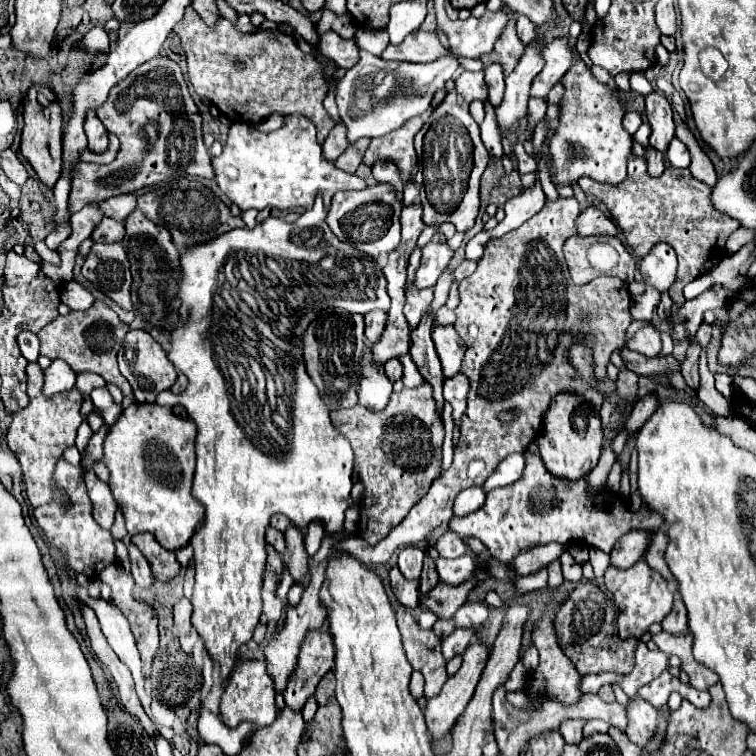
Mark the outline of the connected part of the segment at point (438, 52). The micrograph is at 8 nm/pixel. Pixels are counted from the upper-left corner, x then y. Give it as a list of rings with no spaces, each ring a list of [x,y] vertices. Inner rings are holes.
[[[416,29],[412,31],[400,45],[388,45],[382,53],[382,59],[396,59],[396,61],[412,61],[412,63],[428,63],[440,57],[450,55],[448,47],[444,47],[438,39],[438,33]]]

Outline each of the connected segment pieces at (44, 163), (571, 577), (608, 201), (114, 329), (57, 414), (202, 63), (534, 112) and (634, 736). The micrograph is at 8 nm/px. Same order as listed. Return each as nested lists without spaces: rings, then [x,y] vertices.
[[[30,87],[26,99],[22,101],[22,115],[24,115],[24,129],[22,129],[22,155],[34,167],[38,179],[48,187],[54,189],[60,177],[60,163],[62,163],[62,109],[60,101],[54,97],[50,87]]]
[[[562,553],[560,563],[562,563],[562,573],[564,573],[566,581],[578,583],[582,579],[582,567],[570,557],[570,553]]]
[[[634,153],[628,157],[628,175],[620,185],[600,185],[600,183],[594,183],[590,177],[580,177],[578,185],[582,187],[584,193],[598,197],[608,207],[614,223],[624,233],[628,247],[632,249],[632,253],[638,259],[646,257],[646,253],[650,253],[650,249],[656,243],[668,243],[670,247],[674,247],[674,251],[678,255],[678,275],[676,275],[676,283],[670,287],[670,299],[674,301],[676,307],[682,307],[682,303],[686,301],[682,289],[696,277],[708,273],[722,257],[726,257],[726,241],[738,229],[738,221],[730,221],[730,217],[718,217],[718,213],[714,213],[714,209],[710,209],[710,187],[706,183],[698,181],[690,173],[690,169],[674,169],[672,167],[672,169],[666,169],[660,177],[652,177],[646,171],[646,159],[638,157]]]
[[[95,301],[85,311],[71,311],[67,315],[59,315],[52,323],[38,331],[40,339],[40,355],[48,359],[66,361],[74,373],[92,371],[100,375],[106,383],[114,383],[124,395],[132,395],[128,381],[122,377],[116,365],[116,353],[122,347],[124,335],[128,333],[128,325],[118,319],[118,315],[106,307],[102,301]]]
[[[28,362],[26,375],[27,393],[30,401],[28,401],[26,409],[12,413],[12,421],[10,421],[8,433],[6,433],[6,443],[22,465],[24,483],[26,483],[26,497],[28,497],[30,505],[40,507],[52,499],[66,501],[66,497],[62,493],[54,491],[54,487],[52,487],[52,471],[54,471],[56,461],[62,457],[64,449],[74,445],[76,429],[82,423],[80,407],[84,403],[84,395],[78,389],[70,389],[66,393],[58,393],[58,395],[46,399],[40,393],[44,375],[42,375],[37,362]]]
[[[188,7],[182,21],[176,23],[174,33],[180,37],[182,49],[186,51],[188,79],[194,91],[216,105],[230,121],[256,125],[272,113],[302,113],[316,125],[318,143],[322,143],[334,127],[322,107],[328,91],[322,65],[312,55],[304,53],[292,35],[278,29],[260,29],[244,35],[226,19],[218,19],[214,27],[208,27],[192,7]]]
[[[532,97],[530,103],[528,103],[528,113],[530,113],[530,125],[528,129],[532,129],[544,115],[546,115],[546,99],[540,99],[540,97]]]
[[[636,695],[636,697],[630,697],[626,705],[626,717],[628,717],[628,727],[626,727],[628,739],[644,747],[656,729],[656,719],[658,719],[656,709],[640,695]]]

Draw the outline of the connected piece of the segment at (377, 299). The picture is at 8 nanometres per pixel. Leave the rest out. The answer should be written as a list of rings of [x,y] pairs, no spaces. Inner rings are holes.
[[[318,193],[318,197],[316,197],[316,201],[314,201],[314,207],[312,207],[312,209],[310,209],[310,211],[306,211],[306,213],[304,213],[304,215],[302,215],[302,217],[300,217],[300,219],[298,219],[298,221],[296,221],[296,223],[294,223],[294,225],[282,225],[282,219],[274,219],[274,217],[268,217],[268,219],[264,219],[264,221],[262,221],[262,223],[258,223],[258,225],[256,225],[256,227],[254,227],[254,229],[248,229],[248,227],[242,227],[242,229],[232,229],[232,231],[228,231],[228,233],[224,233],[224,235],[220,235],[220,237],[216,237],[216,239],[212,239],[212,241],[206,241],[206,243],[198,243],[198,245],[192,245],[192,247],[190,247],[190,249],[182,249],[182,251],[180,251],[180,265],[182,265],[182,267],[180,267],[180,275],[182,275],[182,277],[180,277],[180,279],[182,279],[182,281],[180,281],[180,283],[178,283],[178,299],[180,299],[180,309],[178,309],[178,325],[174,325],[174,329],[172,329],[172,333],[170,333],[170,345],[172,345],[172,349],[170,349],[170,351],[168,351],[168,359],[170,359],[170,361],[172,361],[172,363],[174,363],[174,365],[176,365],[176,369],[180,369],[180,371],[182,371],[182,373],[184,373],[184,375],[186,375],[186,377],[188,377],[188,387],[186,387],[186,389],[184,389],[184,391],[182,391],[182,393],[180,393],[180,395],[172,395],[172,393],[170,393],[170,391],[164,391],[164,395],[162,395],[162,397],[164,397],[164,401],[166,401],[166,399],[168,399],[168,397],[170,397],[170,399],[168,399],[168,401],[170,401],[170,403],[176,403],[176,405],[182,405],[182,407],[184,407],[184,409],[186,409],[186,411],[188,411],[188,415],[190,415],[190,417],[192,417],[192,419],[194,419],[194,423],[196,423],[196,427],[198,427],[198,435],[196,435],[196,473],[194,473],[194,487],[192,487],[192,497],[194,497],[194,499],[196,499],[196,501],[198,501],[198,503],[202,503],[202,505],[204,505],[204,511],[206,511],[206,513],[204,513],[204,525],[202,525],[202,527],[200,527],[200,529],[198,529],[198,533],[194,533],[194,535],[192,535],[192,539],[190,539],[190,545],[192,545],[192,547],[194,547],[194,567],[196,567],[196,585],[194,585],[194,595],[192,595],[192,605],[194,605],[194,611],[192,611],[192,625],[194,625],[194,627],[196,627],[196,631],[198,631],[198,633],[200,633],[200,637],[202,637],[202,639],[204,639],[204,647],[206,647],[206,651],[208,651],[208,653],[210,653],[210,657],[212,657],[212,659],[216,659],[216,661],[218,661],[218,663],[220,663],[220,667],[222,667],[222,677],[224,677],[224,679],[226,679],[226,677],[228,677],[228,675],[230,675],[230,671],[232,671],[232,667],[234,667],[234,663],[236,663],[236,651],[238,651],[238,647],[240,647],[240,645],[242,645],[242,643],[248,643],[248,641],[250,641],[250,639],[252,639],[252,633],[254,633],[254,627],[256,627],[256,625],[258,625],[258,617],[260,617],[260,613],[262,613],[262,599],[260,599],[260,589],[262,589],[262,573],[264,573],[264,565],[266,565],[266,539],[264,539],[264,533],[266,533],[266,529],[268,529],[268,525],[270,525],[270,517],[272,517],[272,515],[274,515],[274,513],[282,513],[282,515],[286,515],[286,517],[288,517],[288,519],[290,519],[290,523],[292,523],[292,525],[294,525],[294,527],[296,527],[296,529],[300,529],[300,531],[306,531],[306,529],[308,529],[308,525],[310,525],[310,523],[312,523],[312,521],[320,521],[320,523],[322,523],[322,525],[324,525],[324,531],[326,531],[326,535],[330,535],[330,533],[342,533],[342,531],[344,531],[344,511],[346,511],[346,509],[348,509],[348,507],[350,507],[350,505],[352,505],[352,497],[350,497],[350,489],[352,489],[352,469],[354,469],[354,453],[352,453],[352,449],[350,449],[350,443],[348,443],[348,441],[346,441],[346,439],[344,439],[344,437],[342,437],[342,435],[340,435],[340,433],[338,433],[338,431],[336,431],[336,427],[334,427],[334,425],[332,425],[332,421],[330,421],[330,409],[328,409],[328,405],[326,405],[326,403],[324,403],[324,399],[322,399],[322,397],[320,397],[320,393],[318,393],[318,389],[316,389],[316,385],[314,385],[314,383],[312,383],[312,379],[310,379],[310,377],[308,377],[308,373],[306,373],[306,365],[304,365],[304,357],[302,357],[302,335],[304,335],[304,331],[306,331],[306,329],[308,329],[308,325],[310,325],[310,323],[312,323],[312,321],[314,321],[314,317],[316,317],[316,309],[322,309],[322,307],[328,307],[328,305],[340,305],[340,307],[342,307],[342,309],[346,309],[346,311],[352,311],[352,313],[362,313],[362,315],[364,315],[364,313],[368,313],[368,311],[372,311],[372,309],[382,309],[382,311],[386,311],[386,309],[388,309],[388,307],[390,307],[390,297],[388,297],[388,293],[386,293],[386,279],[384,279],[384,273],[382,273],[382,271],[380,271],[380,269],[378,269],[378,265],[376,265],[376,261],[374,261],[374,271],[372,271],[372,273],[368,273],[368,271],[366,271],[366,263],[368,263],[368,261],[364,261],[364,259],[368,259],[368,257],[366,257],[366,255],[364,255],[364,253],[360,253],[360,251],[358,251],[358,249],[354,249],[354,245],[350,245],[350,243],[342,243],[342,241],[340,241],[340,239],[338,239],[338,237],[336,237],[336,235],[334,235],[334,233],[332,233],[332,231],[330,231],[330,227],[328,227],[328,225],[326,225],[326,221],[324,221],[324,217],[326,217],[326,211],[324,211],[324,201],[322,201],[322,193]],[[252,255],[266,255],[266,257],[272,257],[272,259],[276,259],[276,261],[270,261],[270,263],[268,263],[268,271],[270,271],[270,273],[272,273],[272,277],[250,277],[250,279],[244,279],[244,281],[242,281],[242,285],[240,285],[240,281],[238,281],[238,283],[236,283],[236,285],[232,285],[232,289],[230,289],[230,287],[228,287],[228,285],[230,285],[230,283],[226,283],[226,281],[222,281],[222,275],[226,275],[226,263],[230,263],[230,261],[232,261],[232,263],[236,263],[236,259],[238,259],[238,271],[240,271],[240,269],[242,269],[242,267],[240,267],[240,265],[244,265],[244,263],[246,263],[246,261],[248,261],[248,263],[250,263],[250,257],[252,257]],[[240,289],[244,289],[244,291],[246,291],[246,293],[250,293],[250,295],[252,295],[252,299],[254,299],[254,301],[256,301],[256,303],[258,303],[258,305],[256,305],[256,307],[248,307],[248,305],[246,305],[246,303],[244,303],[244,305],[240,305],[240,303],[238,303],[238,299],[240,299]],[[294,309],[302,309],[302,317],[290,317],[290,315],[292,315],[292,313],[298,313],[298,311],[294,311]],[[272,349],[278,349],[278,353],[280,353],[280,355],[288,355],[288,357],[290,357],[290,359],[292,359],[292,365],[294,365],[294,371],[296,371],[296,383],[294,383],[294,389],[292,389],[292,429],[284,429],[284,431],[280,431],[280,429],[278,429],[278,427],[276,427],[276,425],[274,425],[274,423],[272,423],[272,421],[270,421],[270,419],[268,419],[268,417],[266,417],[266,415],[264,415],[264,407],[262,407],[262,403],[260,403],[260,399],[258,399],[258,377],[256,377],[256,375],[254,375],[254,373],[252,373],[252,367],[250,367],[250,361],[262,361],[262,355],[272,355]]]

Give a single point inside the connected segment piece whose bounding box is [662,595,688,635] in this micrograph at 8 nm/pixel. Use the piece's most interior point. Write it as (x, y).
(675, 623)

